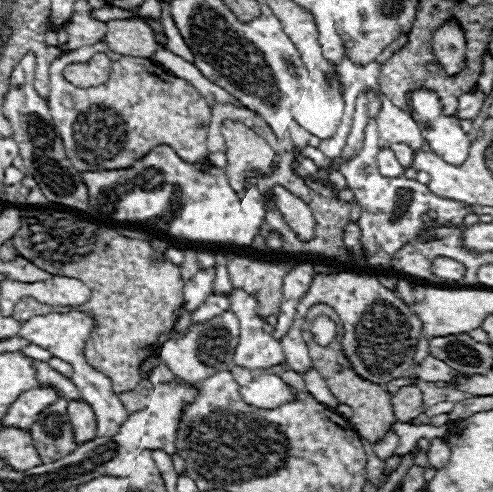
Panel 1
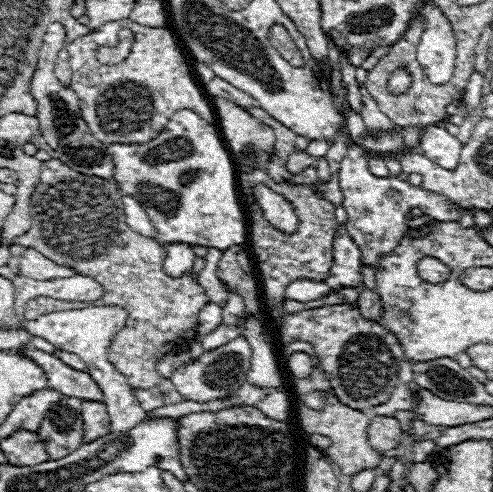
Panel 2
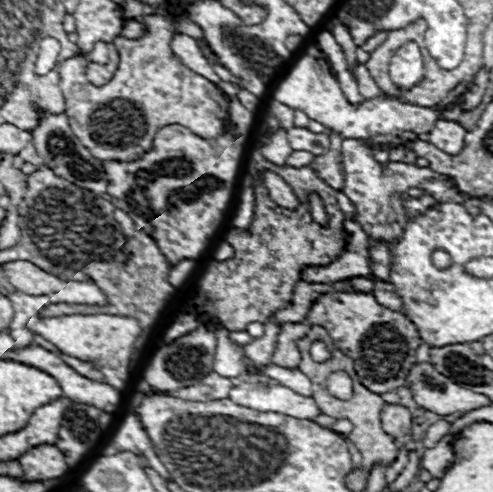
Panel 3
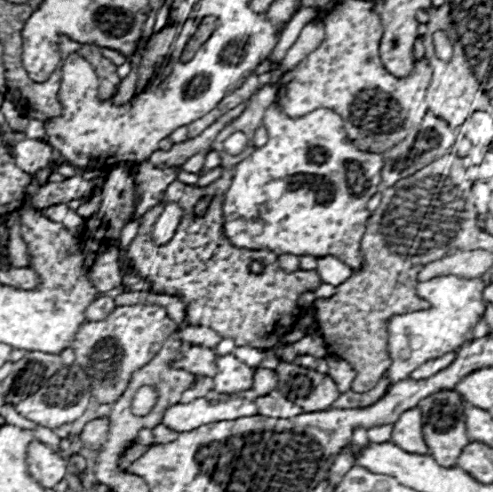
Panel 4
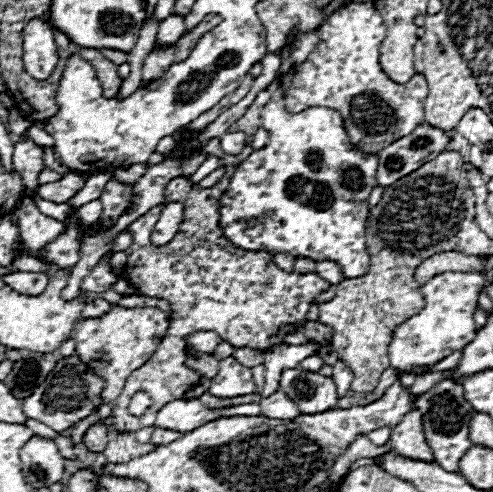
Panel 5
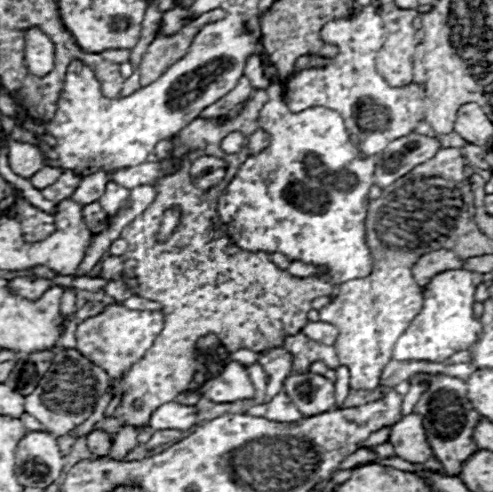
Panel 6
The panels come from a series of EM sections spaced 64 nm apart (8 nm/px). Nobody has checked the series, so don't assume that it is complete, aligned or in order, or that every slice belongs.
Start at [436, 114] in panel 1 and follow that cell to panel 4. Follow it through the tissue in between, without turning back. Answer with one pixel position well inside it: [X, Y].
[31, 155]

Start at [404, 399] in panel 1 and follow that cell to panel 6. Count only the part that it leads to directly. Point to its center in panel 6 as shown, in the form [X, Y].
[97, 442]

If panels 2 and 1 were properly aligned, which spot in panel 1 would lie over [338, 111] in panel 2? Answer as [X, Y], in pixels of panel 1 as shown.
[351, 107]

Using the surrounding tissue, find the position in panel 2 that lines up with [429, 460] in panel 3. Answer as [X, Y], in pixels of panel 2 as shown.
[420, 475]

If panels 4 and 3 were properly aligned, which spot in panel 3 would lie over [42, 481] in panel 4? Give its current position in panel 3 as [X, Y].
[448, 470]

